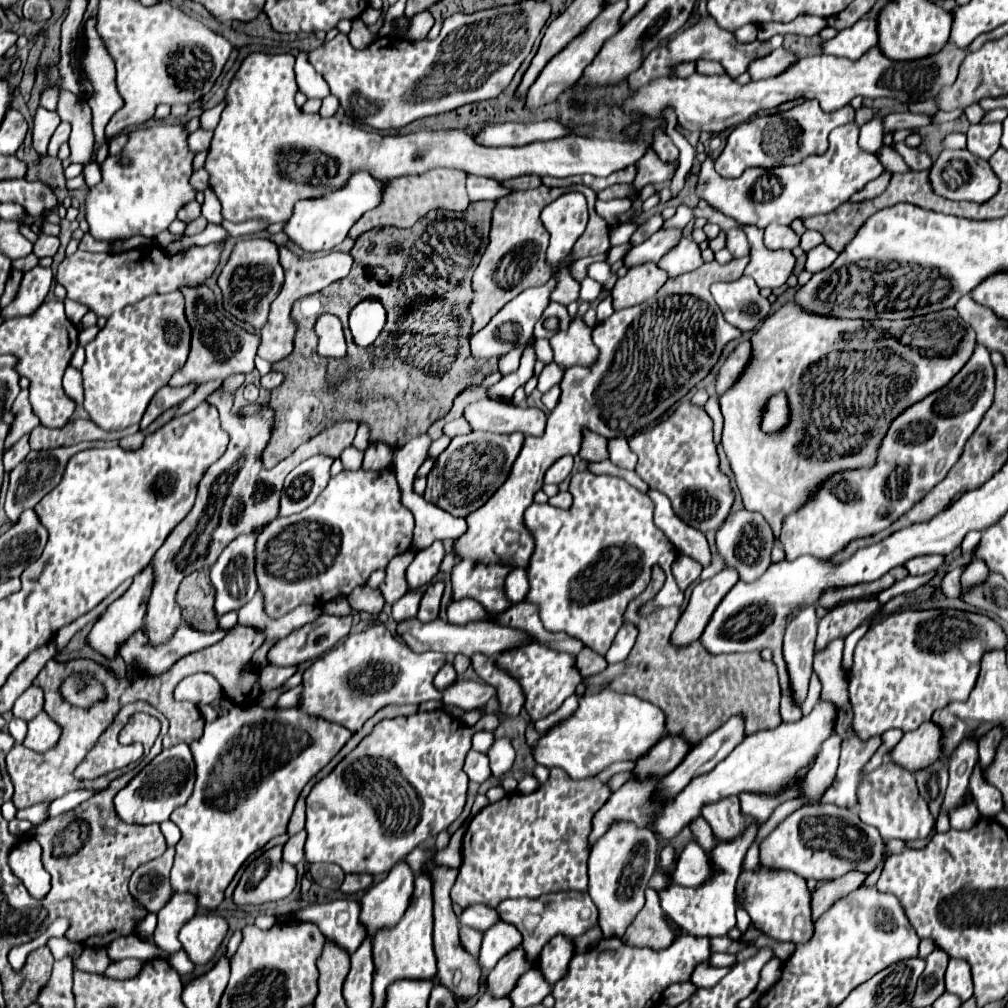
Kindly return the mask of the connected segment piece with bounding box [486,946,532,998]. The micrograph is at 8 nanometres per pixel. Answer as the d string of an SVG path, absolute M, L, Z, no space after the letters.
M518 946L516 950L508 952L496 966L494 970L488 974L486 980L486 990L494 996L494 998L504 998L516 984L516 980L530 970L532 964L528 964L524 960L524 950Z

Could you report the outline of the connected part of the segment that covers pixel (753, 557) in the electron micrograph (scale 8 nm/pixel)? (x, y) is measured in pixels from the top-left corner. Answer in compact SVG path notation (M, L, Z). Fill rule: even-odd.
M750 510L730 512L728 520L722 522L720 530L716 532L716 546L718 546L720 558L724 560L724 564L728 568L734 568L738 572L742 582L754 582L768 570L768 566L772 564L770 554L772 554L774 544L776 544L776 538L774 538L774 532L768 526L766 518L762 518L762 514L756 514Z

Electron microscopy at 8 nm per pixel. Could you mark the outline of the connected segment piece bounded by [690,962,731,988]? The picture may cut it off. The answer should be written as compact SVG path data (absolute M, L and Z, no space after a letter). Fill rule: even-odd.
M702 962L698 970L694 970L690 982L694 982L700 988L710 988L716 985L731 970L729 967L712 968L708 962Z

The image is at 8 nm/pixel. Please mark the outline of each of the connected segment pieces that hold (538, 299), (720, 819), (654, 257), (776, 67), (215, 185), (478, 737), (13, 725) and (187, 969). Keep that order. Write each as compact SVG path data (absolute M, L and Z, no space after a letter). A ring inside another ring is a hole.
M544 284L538 288L528 288L520 292L514 300L510 300L504 308L498 310L498 314L478 332L470 338L470 348L474 358L500 358L506 356L510 350L524 346L534 336L534 324L542 316L544 308L550 302L550 290L552 284Z
M728 796L714 804L706 804L702 808L702 818L722 842L724 838L736 838L736 834L744 828L744 822L756 822L756 818L744 818L744 814L740 814L738 796Z
M658 230L652 234L648 240L642 244L634 246L626 256L624 256L624 266L636 266L644 262L658 262L680 238L682 230Z
M778 48L774 52L770 52L764 58L756 58L750 62L748 66L748 74L752 80L764 80L764 78L772 78L778 76L782 70L786 70L790 64L796 62L796 56L786 52L784 48Z
M252 52L244 58L244 62L240 64L240 70L234 74L228 90L226 90L226 108L222 112L220 124L214 130L212 136L212 144L208 150L208 158L204 168L210 174L210 188L216 192L220 204L222 204L222 216L230 222L246 222L246 220L266 220L270 224L274 222L286 222L292 216L292 206L296 200L300 198L318 198L320 194L330 194L332 190L340 190L340 186L344 186L344 182L348 182L348 174L352 174L352 170L368 170L370 174L376 174L376 178L386 178L386 180L394 180L400 176L408 176L408 174L424 174L432 168L454 168L454 170L468 170L468 174L476 174L476 176L486 176L492 180L506 180L506 178L516 178L516 176L524 176L524 174L538 174L538 176L556 176L556 178L566 178L566 176L574 176L574 174L594 174L594 176L610 176L612 172L626 168L630 164L636 164L642 154L646 152L646 148L650 146L648 142L642 140L596 140L596 138L588 138L588 136L580 136L580 134L570 134L568 138L556 138L552 142L532 142L526 146L518 146L518 148L486 148L476 144L464 130L420 130L420 132L412 132L406 136L380 136L376 132L366 132L360 130L356 126L338 122L336 118L322 118L320 114L306 114L302 112L296 102L294 96L298 92L296 80L294 80L294 56L292 54L266 54L266 52Z
M486 730L476 732L474 738L472 738L472 748L478 750L478 752L484 752L484 754L492 748L492 744L494 744L494 734L486 732Z
M18 718L12 720L10 722L10 734L16 740L16 744L22 744L24 738L26 738L26 722L24 720L18 720Z
M178 950L176 954L170 954L170 960L168 962L172 964L172 968L180 976L186 976L186 974L192 974L194 972L194 964L192 964L192 960L188 958L188 954L184 950Z

